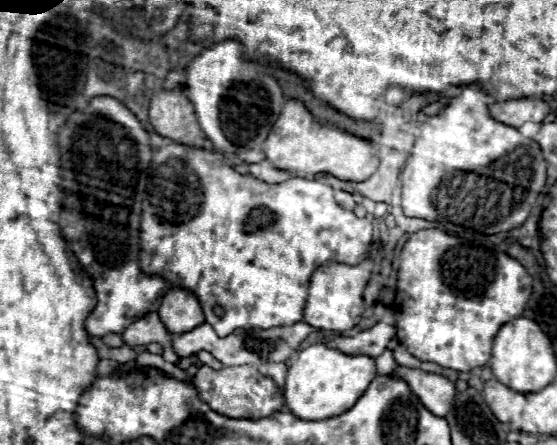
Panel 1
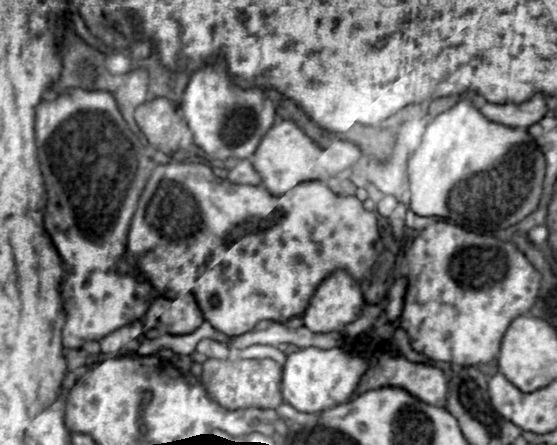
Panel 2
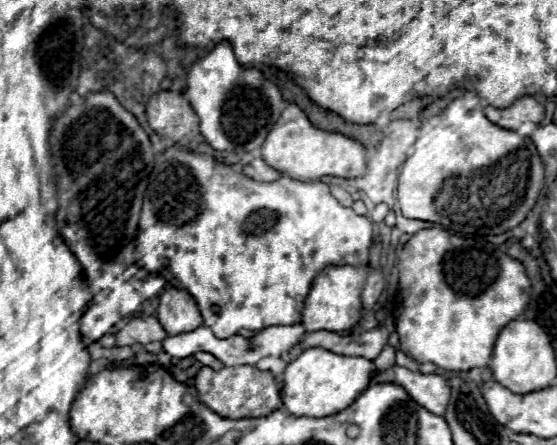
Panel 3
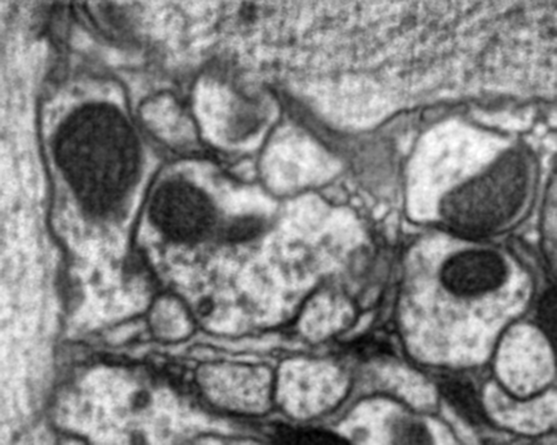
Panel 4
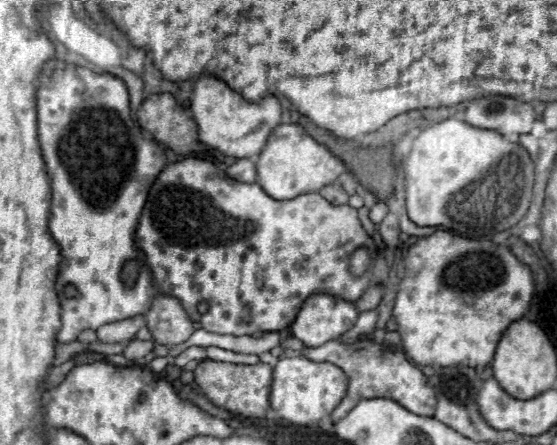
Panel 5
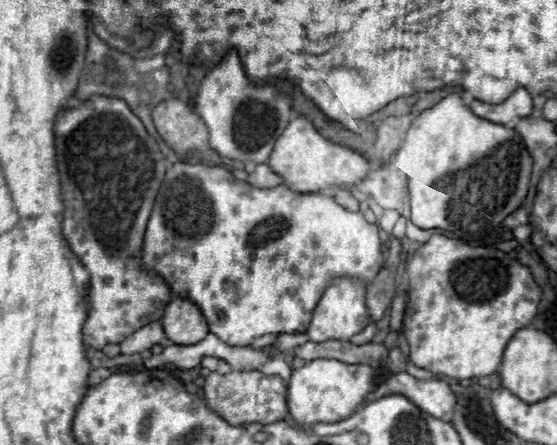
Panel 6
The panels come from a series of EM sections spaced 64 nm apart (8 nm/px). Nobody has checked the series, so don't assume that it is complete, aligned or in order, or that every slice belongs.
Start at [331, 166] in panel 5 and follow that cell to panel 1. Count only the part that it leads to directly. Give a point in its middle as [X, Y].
[298, 143]

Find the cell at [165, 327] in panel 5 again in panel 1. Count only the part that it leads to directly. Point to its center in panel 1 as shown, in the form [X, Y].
[181, 313]

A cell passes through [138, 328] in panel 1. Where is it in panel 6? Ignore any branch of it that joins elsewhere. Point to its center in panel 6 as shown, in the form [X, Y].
[154, 334]

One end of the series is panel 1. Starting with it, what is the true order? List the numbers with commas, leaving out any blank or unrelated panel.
1, 3, 6, 2, 4, 5

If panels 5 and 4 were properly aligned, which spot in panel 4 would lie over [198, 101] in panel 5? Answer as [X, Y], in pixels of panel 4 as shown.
[198, 101]

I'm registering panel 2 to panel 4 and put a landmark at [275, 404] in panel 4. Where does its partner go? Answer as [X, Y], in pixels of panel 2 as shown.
[281, 398]

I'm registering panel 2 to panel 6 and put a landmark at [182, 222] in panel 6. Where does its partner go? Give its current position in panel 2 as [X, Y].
[167, 220]

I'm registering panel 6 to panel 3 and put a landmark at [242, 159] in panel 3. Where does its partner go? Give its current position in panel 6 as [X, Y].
[251, 167]

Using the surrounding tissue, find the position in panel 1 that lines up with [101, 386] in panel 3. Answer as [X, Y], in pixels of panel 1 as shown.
[101, 386]

